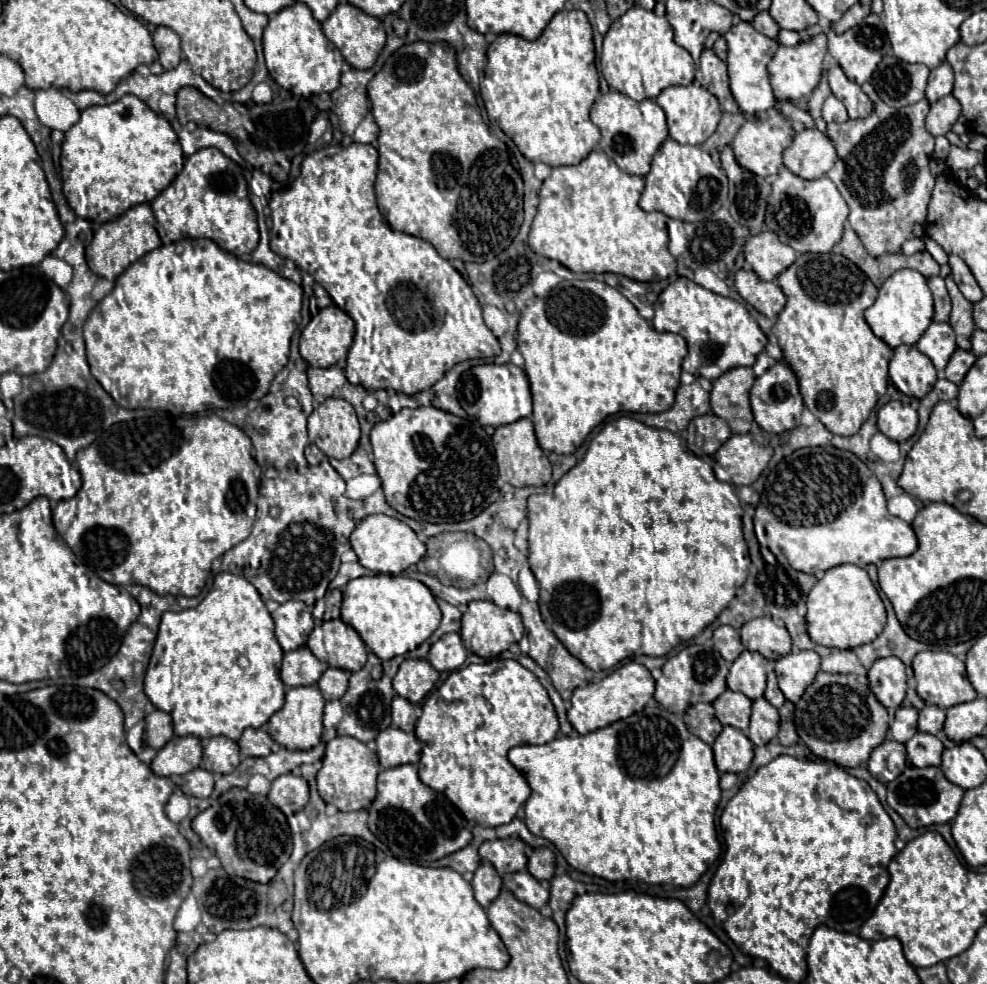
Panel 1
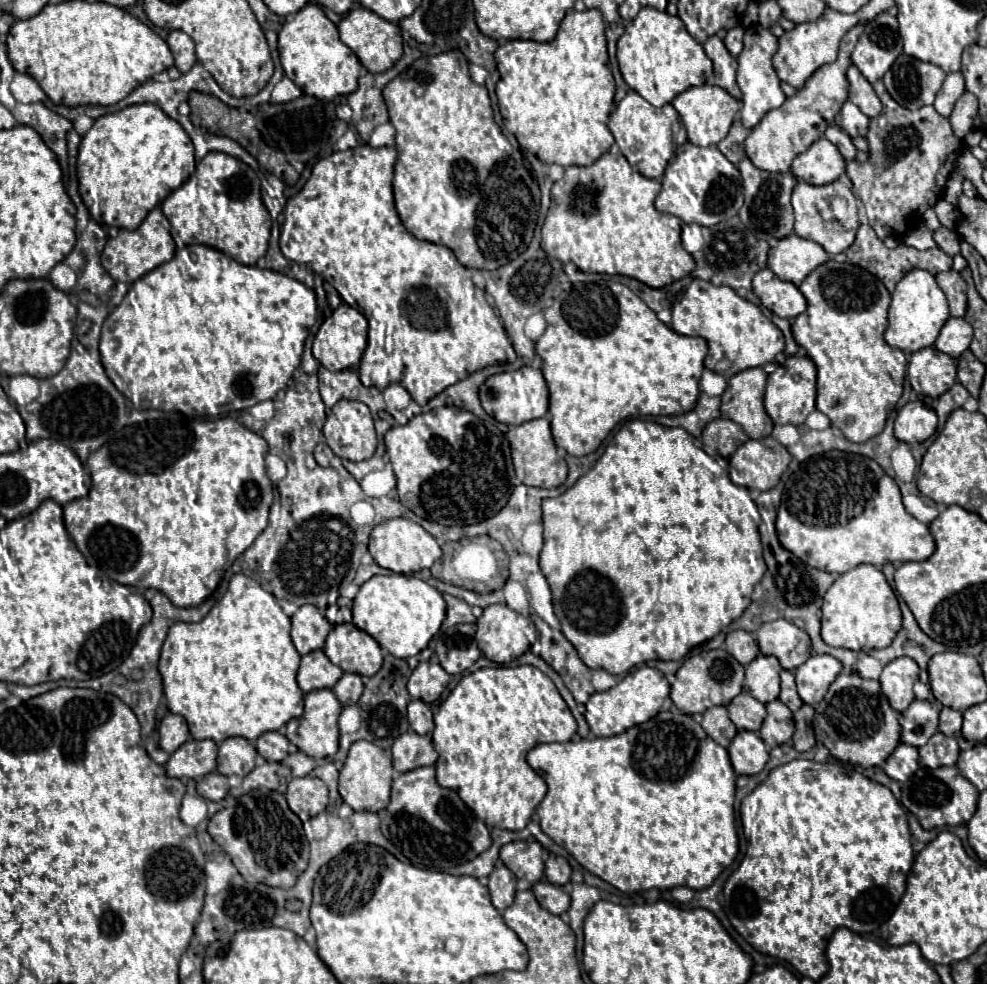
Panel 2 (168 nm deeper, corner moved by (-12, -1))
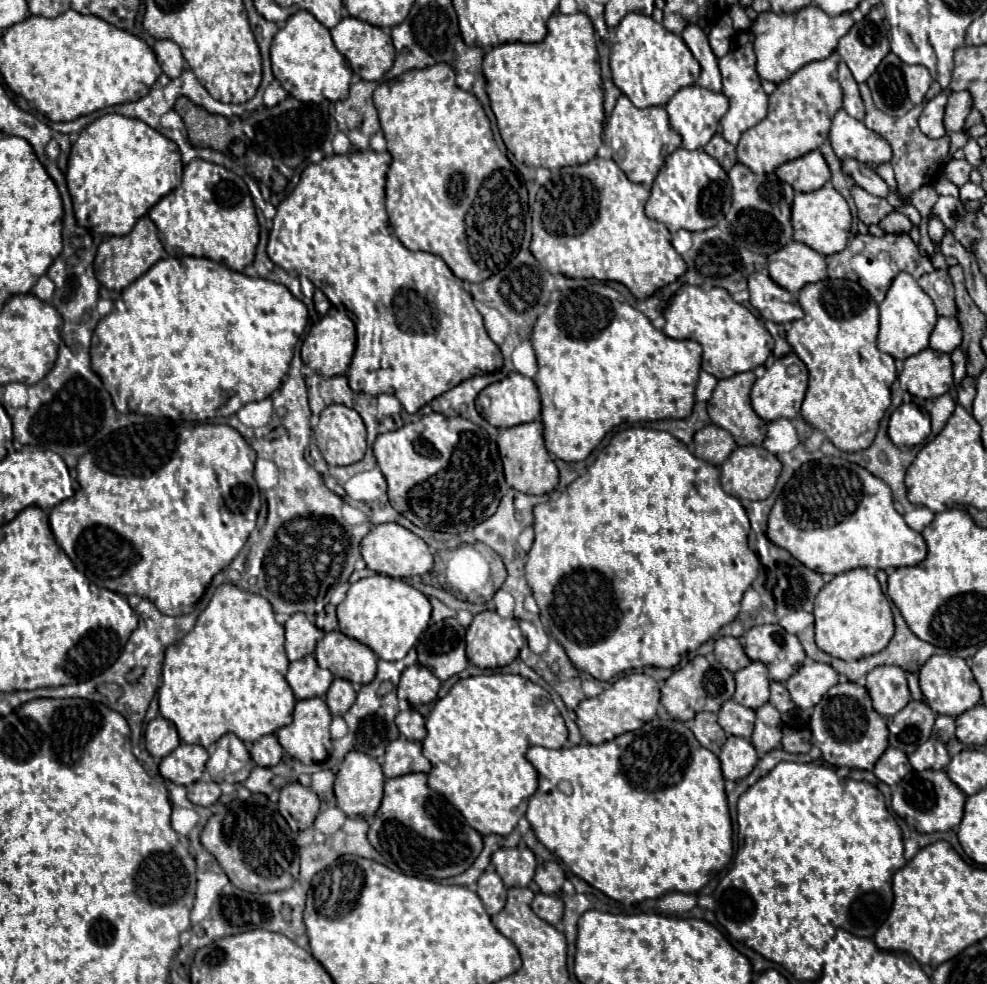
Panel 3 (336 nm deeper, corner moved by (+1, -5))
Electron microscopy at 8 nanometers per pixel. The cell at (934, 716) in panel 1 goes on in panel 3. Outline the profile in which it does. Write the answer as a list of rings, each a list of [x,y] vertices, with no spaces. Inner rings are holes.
[[[936,715],[936,723],[932,729],[932,737],[940,739],[942,743],[948,743],[948,739],[954,735],[954,719],[948,715]]]

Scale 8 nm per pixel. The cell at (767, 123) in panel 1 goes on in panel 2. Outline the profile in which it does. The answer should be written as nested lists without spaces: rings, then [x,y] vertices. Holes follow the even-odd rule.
[[[863,23],[855,25],[845,34],[841,49],[839,49],[839,57],[835,63],[819,67],[809,77],[809,81],[801,89],[797,89],[793,97],[787,97],[779,109],[769,111],[759,121],[759,125],[751,129],[749,137],[745,139],[745,151],[747,151],[747,157],[753,161],[753,165],[757,165],[759,169],[771,171],[771,173],[789,171],[791,161],[803,151],[807,151],[819,137],[823,137],[825,129],[829,129],[835,123],[835,115],[841,111],[841,105],[849,97],[849,83],[847,79],[843,83],[843,71],[847,71],[847,67],[851,65],[851,51],[863,27],[865,27]]]

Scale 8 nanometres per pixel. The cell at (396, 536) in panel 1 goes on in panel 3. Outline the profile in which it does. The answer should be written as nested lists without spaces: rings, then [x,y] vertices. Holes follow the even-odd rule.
[[[398,523],[376,525],[362,539],[360,553],[368,569],[376,573],[384,573],[388,577],[414,577],[414,575],[424,575],[432,569],[432,553],[428,551],[428,545],[420,537],[416,537],[412,531],[404,529]]]

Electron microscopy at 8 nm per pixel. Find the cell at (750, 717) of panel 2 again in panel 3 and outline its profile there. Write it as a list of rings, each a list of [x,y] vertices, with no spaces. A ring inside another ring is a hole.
[[[728,699],[720,711],[718,711],[718,725],[728,733],[728,735],[738,735],[748,739],[754,729],[754,711],[748,707],[742,707],[734,699]]]

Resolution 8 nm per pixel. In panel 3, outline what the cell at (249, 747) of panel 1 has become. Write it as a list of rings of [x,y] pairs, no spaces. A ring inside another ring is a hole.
[[[264,735],[258,741],[254,741],[250,747],[250,757],[260,767],[276,765],[282,759],[282,753],[284,753],[284,749],[280,747],[276,735]]]

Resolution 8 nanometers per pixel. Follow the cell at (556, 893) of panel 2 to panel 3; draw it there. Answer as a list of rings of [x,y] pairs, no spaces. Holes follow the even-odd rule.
[[[536,893],[536,895],[534,895],[534,901],[532,901],[532,911],[534,911],[540,919],[556,925],[556,923],[562,919],[562,911],[564,911],[562,897],[560,897],[560,895]]]

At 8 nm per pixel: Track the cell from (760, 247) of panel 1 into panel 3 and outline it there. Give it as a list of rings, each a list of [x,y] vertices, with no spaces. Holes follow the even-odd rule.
[[[790,241],[768,255],[768,275],[774,283],[792,293],[800,291],[806,283],[816,283],[828,277],[824,257],[798,241]]]

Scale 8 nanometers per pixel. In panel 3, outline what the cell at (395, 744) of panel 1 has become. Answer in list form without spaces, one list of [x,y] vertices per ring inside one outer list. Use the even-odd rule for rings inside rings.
[[[398,737],[386,747],[384,757],[384,777],[400,777],[406,773],[428,773],[430,761],[422,755],[422,745],[416,741],[408,741],[404,737]]]

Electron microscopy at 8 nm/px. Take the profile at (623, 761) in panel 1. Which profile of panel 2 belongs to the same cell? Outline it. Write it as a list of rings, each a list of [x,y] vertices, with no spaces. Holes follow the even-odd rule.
[[[675,705],[661,709],[659,715],[655,715],[653,719],[649,719],[647,723],[635,725],[631,729],[627,729],[621,735],[615,737],[595,737],[595,739],[579,739],[579,741],[567,741],[567,743],[545,743],[545,745],[537,745],[535,749],[529,751],[527,755],[527,763],[545,779],[547,783],[547,795],[543,797],[543,801],[537,805],[537,815],[541,819],[541,829],[561,847],[565,847],[579,865],[583,865],[587,871],[591,871],[593,875],[601,877],[603,881],[611,883],[613,887],[617,887],[623,893],[635,893],[635,891],[649,891],[649,889],[673,889],[679,885],[685,885],[689,889],[705,889],[709,887],[715,877],[733,863],[733,859],[739,853],[739,837],[737,837],[737,827],[735,827],[735,809],[733,809],[733,801],[735,801],[735,771],[733,765],[729,761],[727,749],[723,749],[721,745],[713,743],[713,739],[709,739],[703,731],[703,727],[693,721],[691,715],[685,715],[683,711],[679,711]]]

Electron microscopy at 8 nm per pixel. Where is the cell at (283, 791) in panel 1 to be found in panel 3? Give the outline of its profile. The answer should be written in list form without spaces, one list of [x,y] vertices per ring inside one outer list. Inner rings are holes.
[[[290,783],[280,789],[280,799],[278,799],[278,811],[280,815],[290,823],[290,818],[294,819],[294,824],[288,824],[292,831],[303,831],[314,823],[314,817],[320,809],[320,799],[318,795],[300,783]]]

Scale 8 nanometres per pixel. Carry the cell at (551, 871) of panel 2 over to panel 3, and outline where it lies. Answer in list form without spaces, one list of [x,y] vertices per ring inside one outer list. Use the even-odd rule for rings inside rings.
[[[544,861],[538,869],[536,869],[536,875],[534,875],[534,881],[538,885],[538,889],[542,893],[560,893],[562,889],[562,883],[564,883],[564,871],[562,867],[556,863],[556,861]]]

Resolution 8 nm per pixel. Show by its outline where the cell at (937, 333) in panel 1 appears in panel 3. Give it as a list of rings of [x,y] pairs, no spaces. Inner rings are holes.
[[[938,317],[938,323],[930,335],[930,349],[952,353],[962,341],[962,329],[956,317]]]

